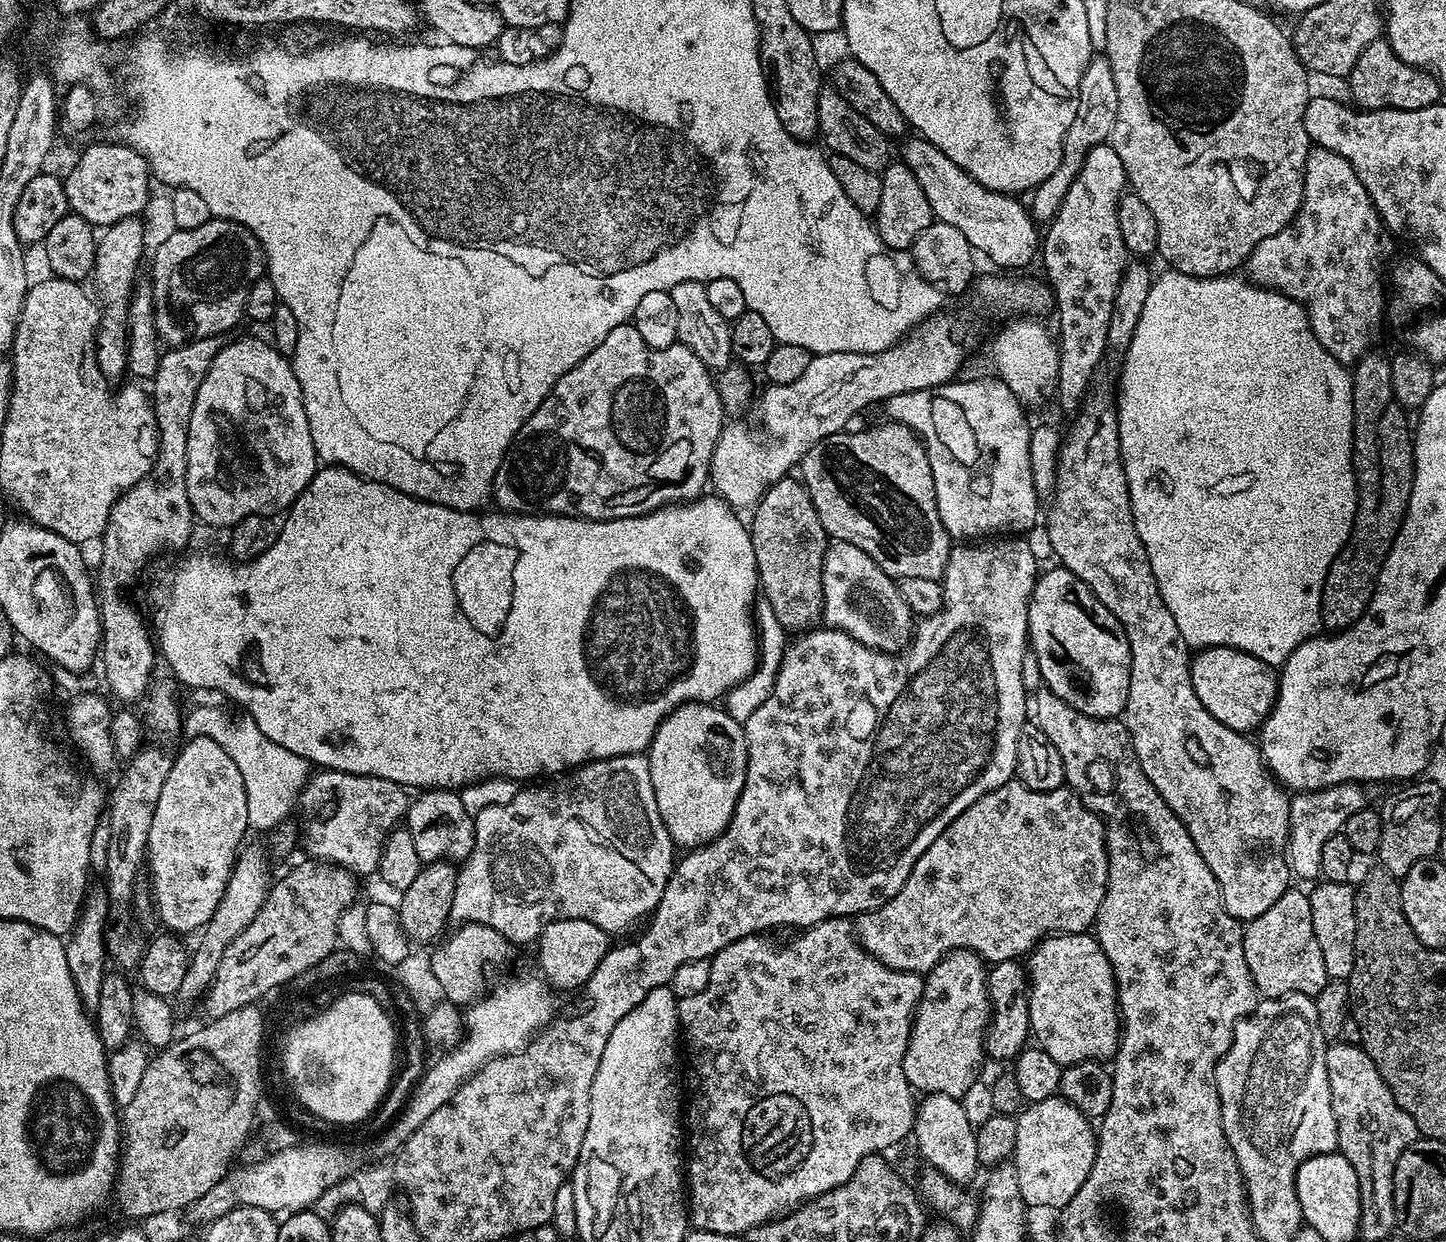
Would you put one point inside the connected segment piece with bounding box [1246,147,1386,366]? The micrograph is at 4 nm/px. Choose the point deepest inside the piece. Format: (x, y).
(1327, 259)

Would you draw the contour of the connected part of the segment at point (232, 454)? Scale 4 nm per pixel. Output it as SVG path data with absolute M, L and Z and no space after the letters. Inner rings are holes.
M244 336L241 340L232 340L223 345L220 353L210 362L210 370L206 378L202 378L202 386L198 386L198 398L194 398L194 410L190 414L190 438L186 438L186 494L190 498L193 517L212 528L230 530L242 518L251 516L275 517L276 512L283 513L306 490L310 478L314 478L318 467L318 457L314 450L314 438L310 436L310 422L306 422L306 406L302 402L302 384L294 378L291 359L283 356L275 344L267 339L255 340L252 336Z

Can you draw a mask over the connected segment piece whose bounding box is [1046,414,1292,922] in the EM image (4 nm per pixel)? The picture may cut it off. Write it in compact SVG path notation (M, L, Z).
M1082 414L1073 422L1068 432L1067 430L1065 431L1061 439L1056 485L1053 490L1052 501L1050 502L1053 503L1050 506L1046 520L1048 542L1059 559L1057 561L1064 568L1070 569L1076 577L1082 578L1090 586L1091 592L1104 603L1106 610L1110 610L1110 614L1114 614L1114 618L1118 618L1118 622L1122 626L1130 646L1130 694L1126 698L1122 719L1132 739L1136 760L1142 766L1146 778L1150 778L1154 790L1158 790L1158 794L1167 802L1170 810L1186 826L1190 838L1194 838L1194 846L1198 846L1198 854L1202 854L1202 858L1206 858L1206 866L1210 866L1210 874L1214 874L1214 878L1220 887L1224 909L1235 920L1247 922L1258 918L1258 914L1266 914L1266 910L1270 910L1270 906L1274 906L1274 902L1278 902L1278 898L1282 898L1282 894L1289 891L1290 869L1286 853L1288 850L1290 806L1292 801L1284 785L1269 772L1268 765L1265 764L1264 756L1261 754L1259 747L1253 741L1251 744L1248 741L1251 739L1245 733L1230 730L1230 726L1222 726L1222 722L1218 722L1218 718L1214 718L1214 714L1210 714L1210 710L1206 710L1206 706L1202 706L1202 702L1198 702L1198 694L1194 694L1194 682L1192 681L1192 656L1190 655L1190 649L1188 643L1182 638L1182 634L1178 634L1178 626L1174 622L1174 617L1171 616L1170 610L1166 610L1166 602L1162 602L1160 597L1157 580L1150 569L1149 556L1146 554L1145 547L1142 546L1142 540L1138 536L1137 527L1134 526L1133 510L1130 506L1128 483L1126 482L1125 474L1120 474L1120 470L1118 470L1118 476L1104 476L1104 482L1106 482L1104 492L1096 490L1096 500L1082 500L1082 498L1090 498L1090 496L1084 496L1084 494L1092 494L1092 492L1086 492L1086 490L1092 490L1092 488L1086 486L1090 482L1084 482L1084 478L1080 474L1082 472L1080 468L1082 468L1082 463L1085 462L1087 447L1097 424L1097 415Z

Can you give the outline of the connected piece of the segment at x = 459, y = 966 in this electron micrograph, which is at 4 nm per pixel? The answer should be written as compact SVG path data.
M460 924L454 928L431 949L430 957L445 1001L457 1006L467 1006L489 991L488 971L502 967L511 958L514 945L490 926Z

